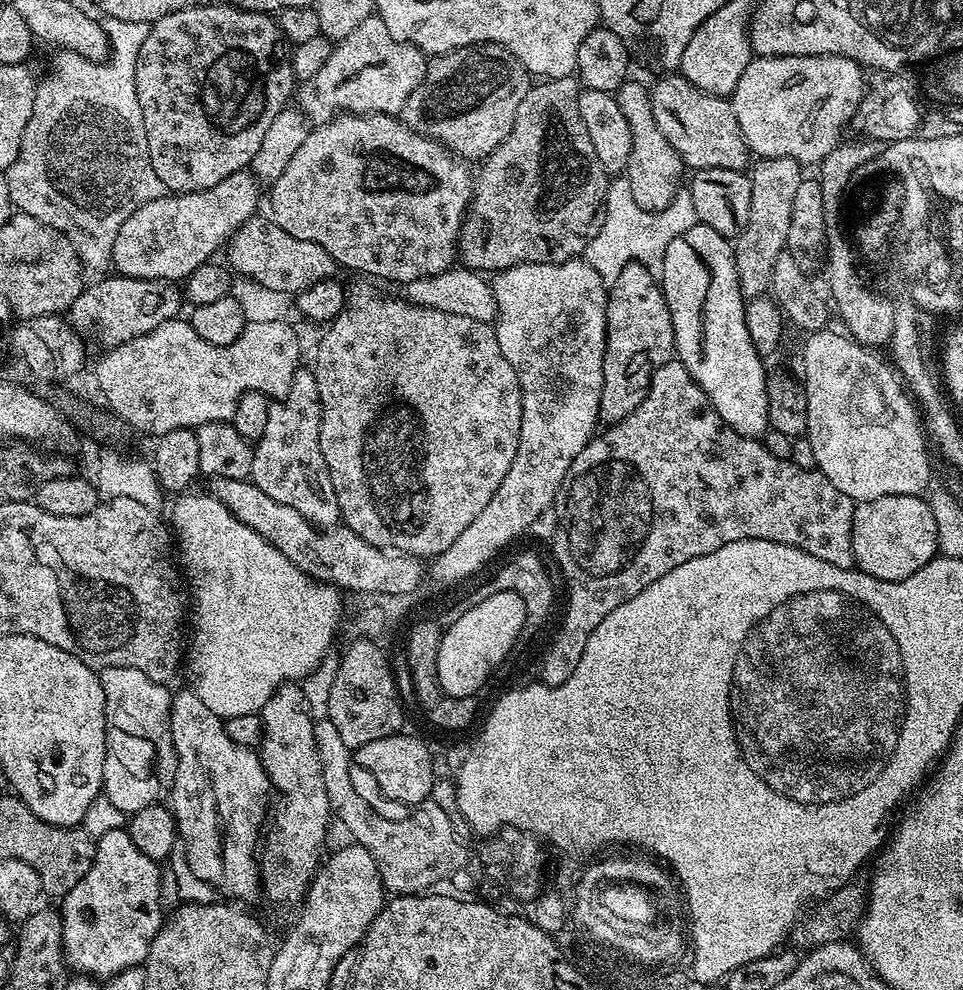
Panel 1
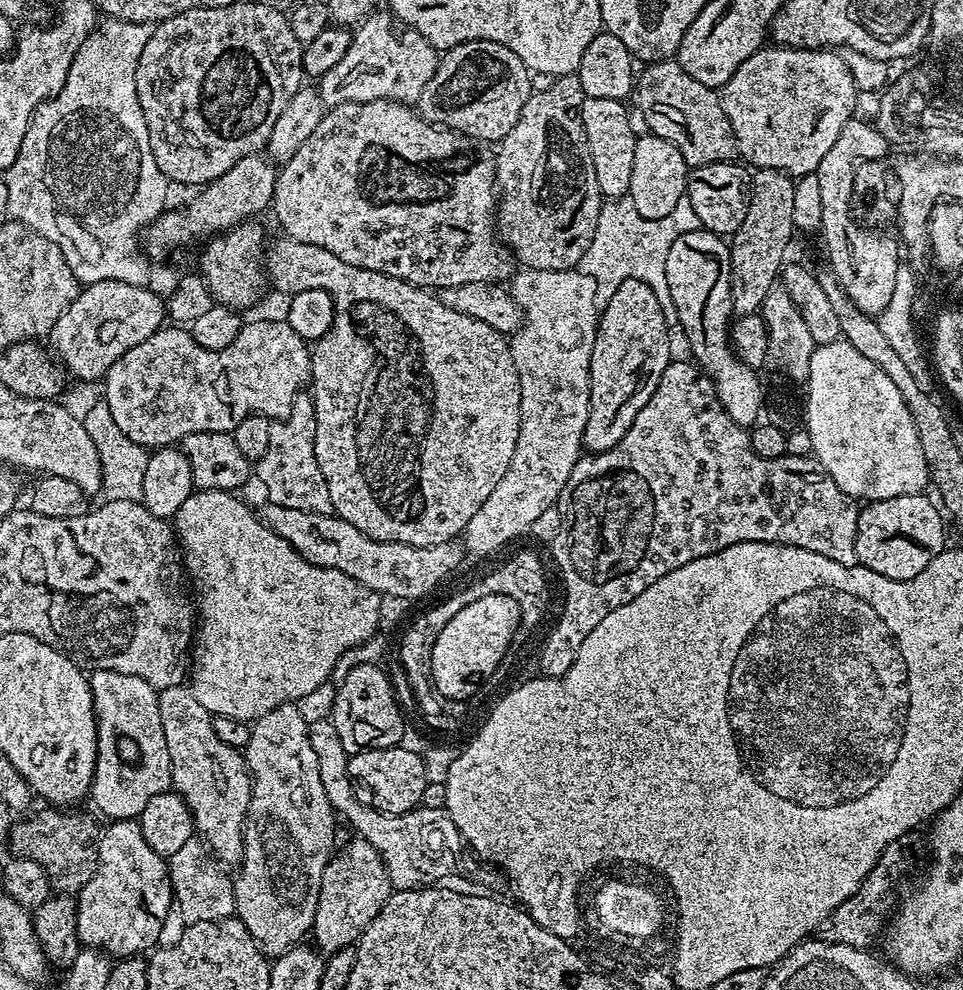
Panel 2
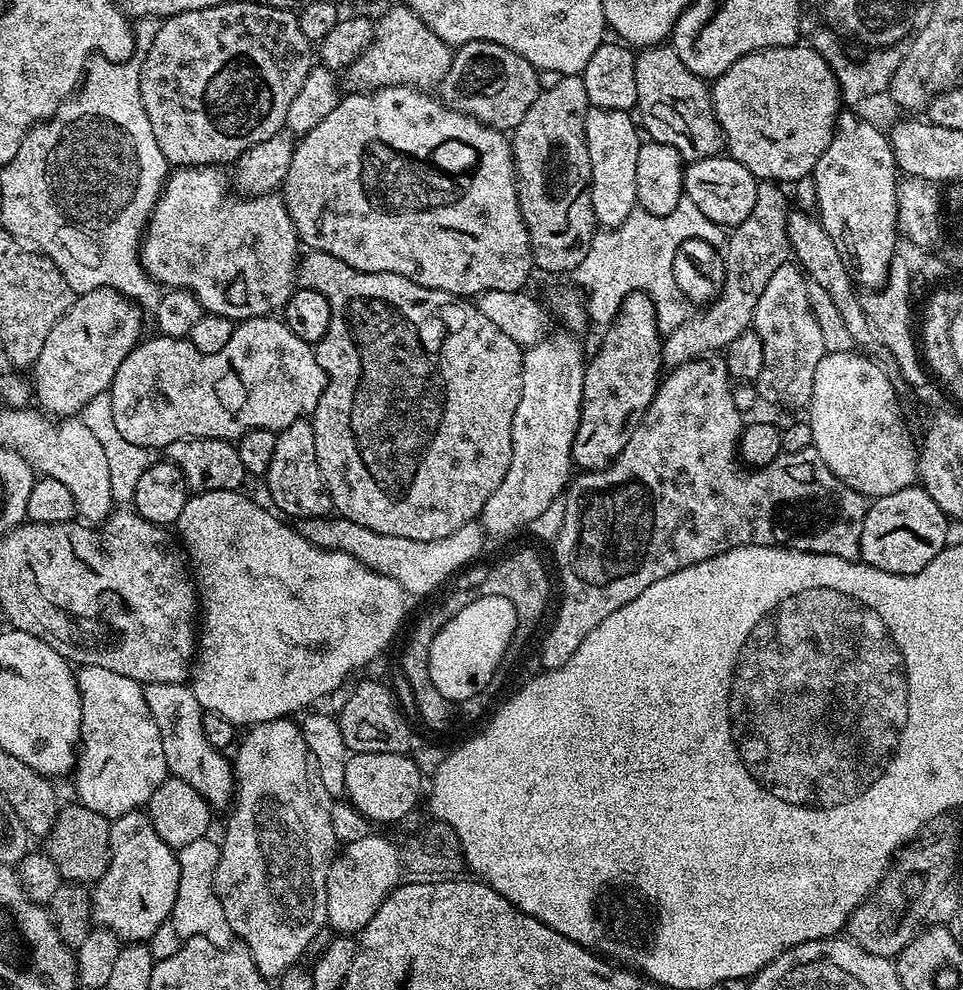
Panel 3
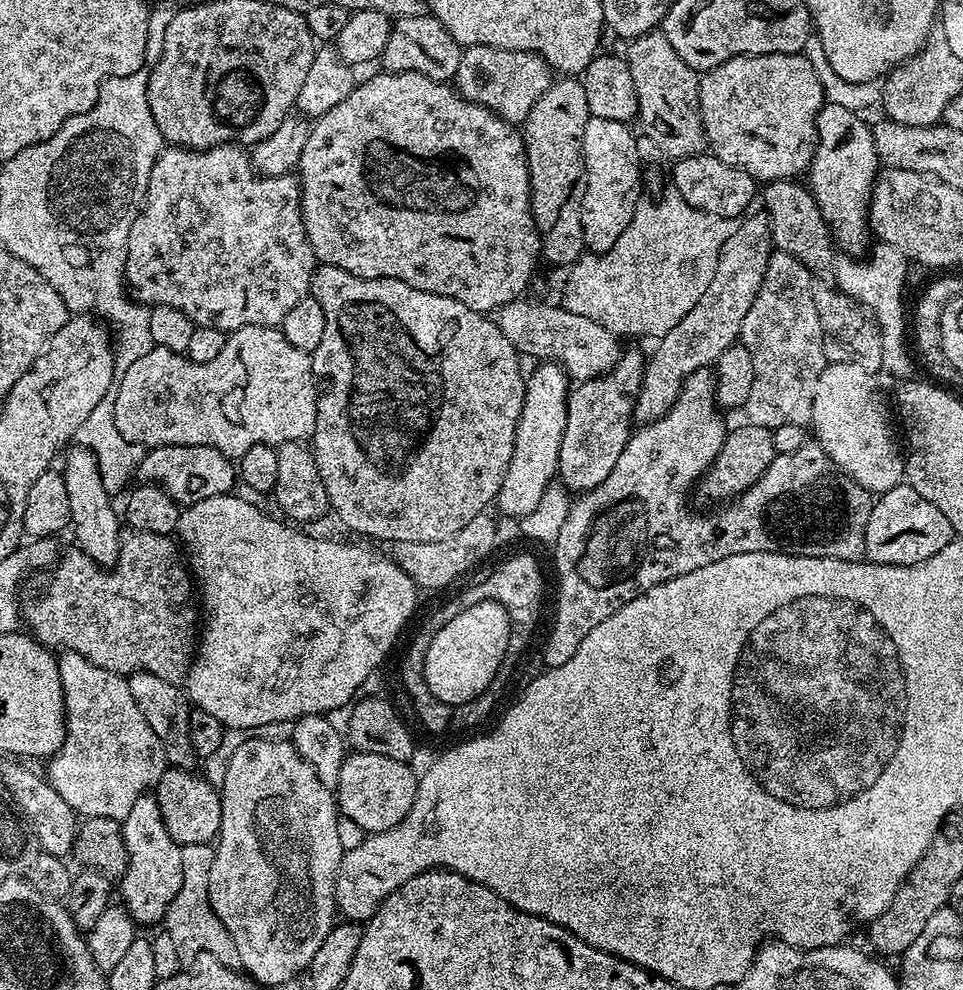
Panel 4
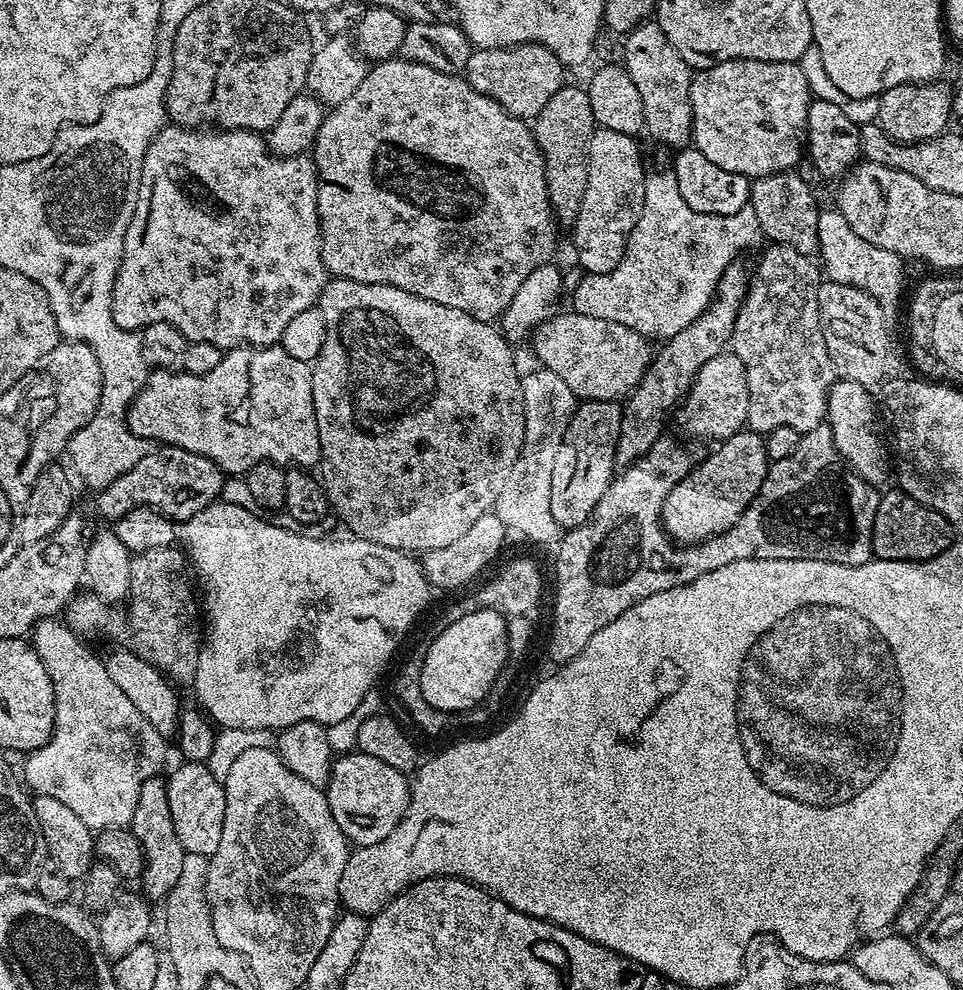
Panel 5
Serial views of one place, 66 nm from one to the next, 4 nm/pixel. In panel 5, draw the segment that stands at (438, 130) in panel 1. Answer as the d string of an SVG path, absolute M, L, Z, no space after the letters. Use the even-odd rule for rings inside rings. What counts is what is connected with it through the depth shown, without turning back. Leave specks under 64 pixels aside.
M515 44L513 48L476 48L470 62L463 70L463 77L478 94L486 94L486 98L494 98L507 110L511 116L519 116L521 120L531 121L558 94L558 90L565 87L564 72L566 65L557 58L546 46L541 44Z

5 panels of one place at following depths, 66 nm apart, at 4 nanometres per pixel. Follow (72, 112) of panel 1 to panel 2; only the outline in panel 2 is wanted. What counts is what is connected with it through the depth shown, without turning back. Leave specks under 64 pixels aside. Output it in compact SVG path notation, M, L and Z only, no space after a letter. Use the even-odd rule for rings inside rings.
M105 19L99 25L98 30L93 32L76 51L76 57L70 66L70 74L66 78L62 90L58 90L56 96L44 101L34 110L28 123L26 138L22 138L22 146L18 150L18 158L14 158L11 166L3 169L2 172L2 178L6 182L9 217L15 223L25 224L30 230L42 234L47 240L59 246L66 258L66 266L70 266L74 278L84 286L103 280L117 280L118 282L142 285L149 283L148 268L140 261L142 256L138 251L138 237L149 221L165 211L164 199L168 196L168 188L170 189L168 177L162 174L162 170L158 170L158 162L154 162L154 150L150 150L150 134L146 130L146 118L142 114L142 106L138 102L138 90L136 89L138 58L142 58L142 46L146 46L146 42L152 37L152 29L153 25L151 24L131 24L125 20Z

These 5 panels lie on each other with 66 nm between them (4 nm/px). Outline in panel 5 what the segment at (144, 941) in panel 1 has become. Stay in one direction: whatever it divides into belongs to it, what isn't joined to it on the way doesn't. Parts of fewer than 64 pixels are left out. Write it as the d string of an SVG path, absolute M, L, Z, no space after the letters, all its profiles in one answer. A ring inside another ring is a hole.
M157 774L142 785L142 791L138 793L138 806L134 806L134 818L130 827L138 842L144 846L143 895L152 902L163 901L170 894L174 882L178 882L185 853L182 842L178 842L174 821L170 818L170 802L166 799L166 779L163 775Z

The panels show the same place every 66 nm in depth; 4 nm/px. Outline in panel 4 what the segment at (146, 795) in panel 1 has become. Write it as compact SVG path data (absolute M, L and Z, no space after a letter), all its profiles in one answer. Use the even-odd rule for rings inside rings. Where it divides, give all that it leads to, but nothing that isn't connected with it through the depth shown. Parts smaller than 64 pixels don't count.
M61 651L56 665L64 687L64 744L47 761L46 778L81 817L114 818L122 822L126 814L130 814L130 806L134 806L140 796L155 789L164 769L169 767L164 748L158 734L150 730L150 722L142 718L142 710L138 710L138 702L134 702L134 694L130 694L125 677L102 670L102 666L94 666L82 658L82 654L73 652Z

